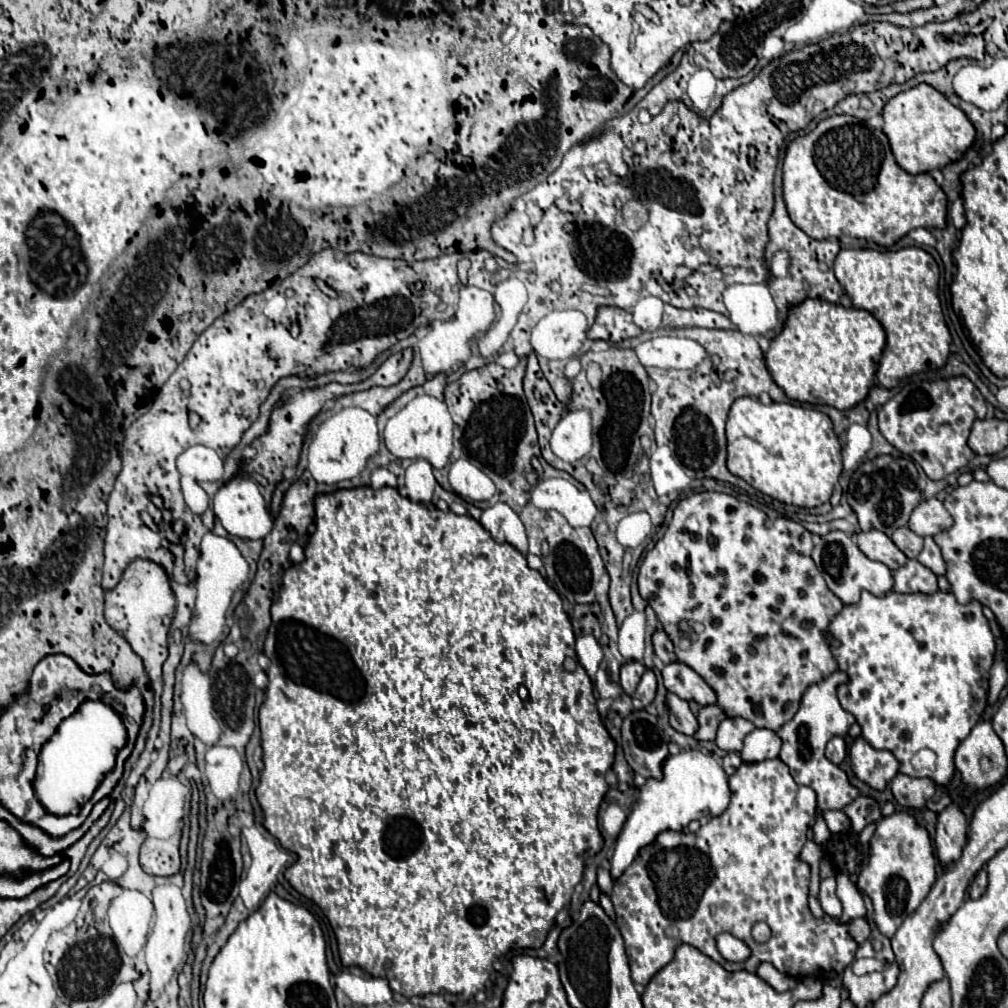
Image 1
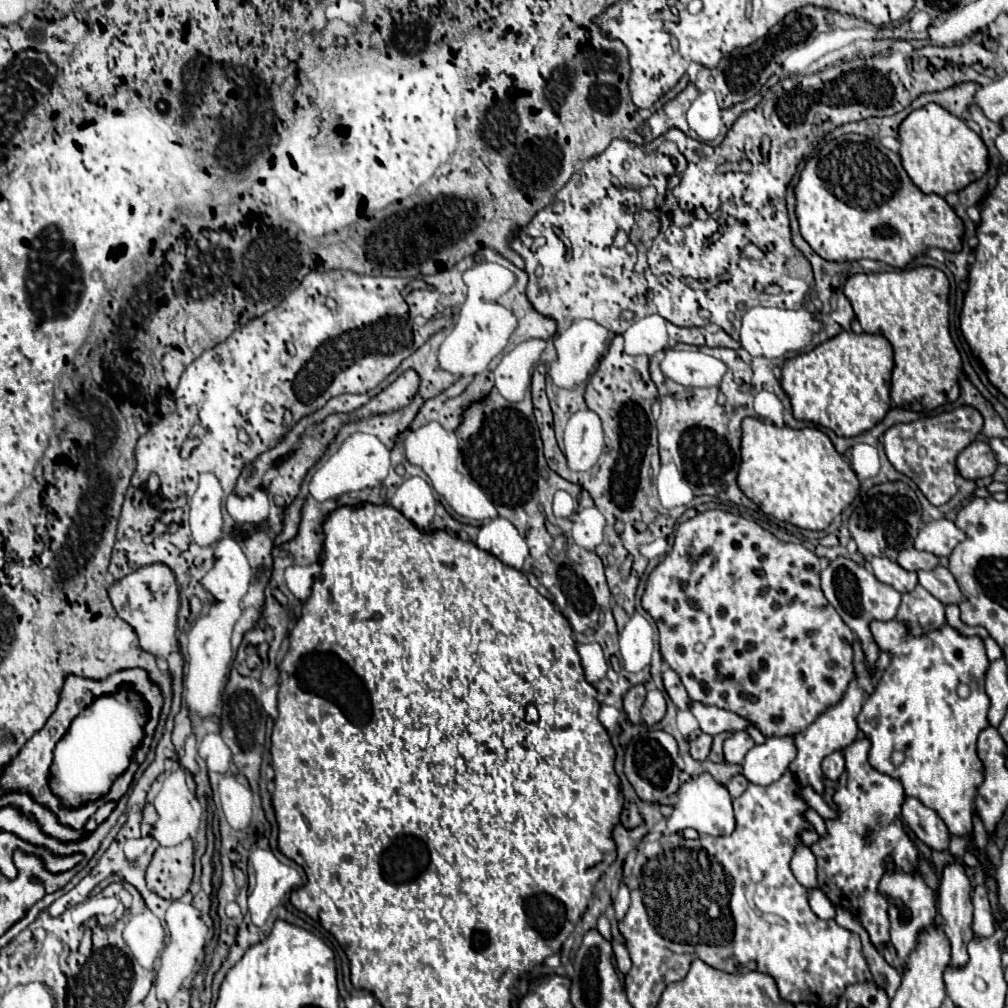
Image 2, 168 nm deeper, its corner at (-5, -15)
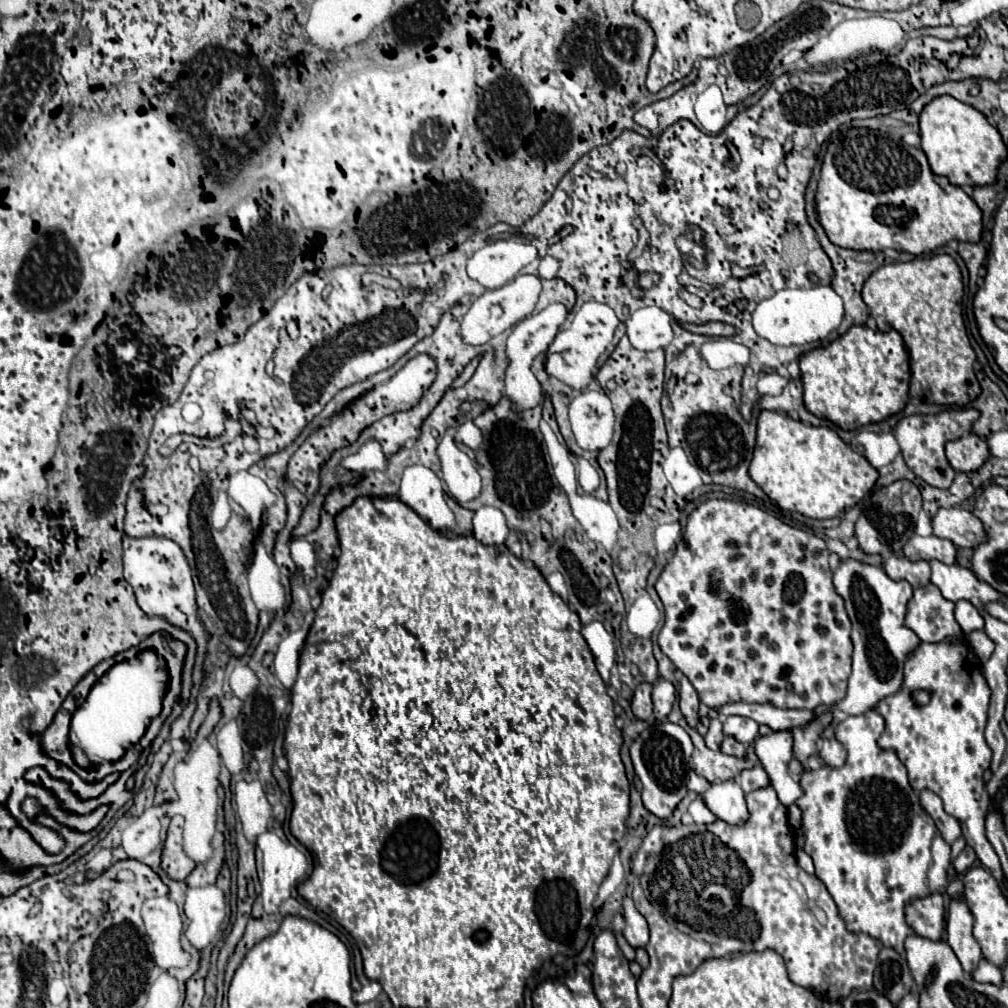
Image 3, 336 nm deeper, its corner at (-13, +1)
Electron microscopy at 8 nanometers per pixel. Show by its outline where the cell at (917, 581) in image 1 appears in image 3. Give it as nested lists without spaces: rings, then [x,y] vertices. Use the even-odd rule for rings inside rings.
[[[927,584],[913,592],[909,600],[909,610],[905,624],[923,640],[923,642],[941,642],[947,638],[965,640],[965,632],[953,616],[955,604],[943,600],[935,584]]]

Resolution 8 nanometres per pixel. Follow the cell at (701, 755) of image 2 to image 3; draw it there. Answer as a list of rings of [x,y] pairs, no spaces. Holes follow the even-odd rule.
[[[711,720],[711,726],[709,726],[709,732],[705,736],[705,744],[711,748],[711,750],[719,750],[723,742],[723,730],[721,730],[721,722],[719,720]]]

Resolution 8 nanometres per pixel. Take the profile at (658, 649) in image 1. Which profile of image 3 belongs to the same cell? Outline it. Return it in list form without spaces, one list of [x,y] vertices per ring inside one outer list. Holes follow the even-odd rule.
[[[681,678],[681,694],[679,694],[679,704],[681,704],[681,712],[687,718],[687,724],[691,728],[695,728],[699,724],[699,698],[695,688],[691,686],[691,682],[687,678]]]

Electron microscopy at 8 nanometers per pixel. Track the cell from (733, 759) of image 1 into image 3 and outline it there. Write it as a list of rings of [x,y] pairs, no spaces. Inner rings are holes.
[[[755,766],[751,770],[743,770],[737,778],[737,782],[741,784],[743,792],[753,792],[753,790],[759,790],[759,788],[765,788],[767,782],[769,782],[769,776],[767,772],[761,768],[761,766]]]

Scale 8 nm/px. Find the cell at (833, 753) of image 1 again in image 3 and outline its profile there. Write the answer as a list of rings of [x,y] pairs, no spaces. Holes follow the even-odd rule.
[[[831,736],[823,738],[819,756],[827,766],[833,766],[833,768],[841,768],[845,764],[845,760],[847,760],[847,752],[845,752],[843,744],[839,744],[839,740],[835,740]]]

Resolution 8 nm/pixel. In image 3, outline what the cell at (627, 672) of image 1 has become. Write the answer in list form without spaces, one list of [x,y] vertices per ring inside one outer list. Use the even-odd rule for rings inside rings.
[[[641,684],[633,698],[631,698],[631,708],[633,708],[633,714],[639,718],[639,720],[645,720],[649,722],[651,716],[653,716],[653,702],[651,702],[651,684]]]

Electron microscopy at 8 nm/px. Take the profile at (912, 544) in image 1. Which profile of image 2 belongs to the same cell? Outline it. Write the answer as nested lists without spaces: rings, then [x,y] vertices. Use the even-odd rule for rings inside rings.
[[[907,548],[907,550],[901,550],[899,552],[899,558],[897,562],[905,568],[905,570],[931,570],[935,568],[935,564],[939,564],[939,558],[931,552],[919,552],[915,548]]]

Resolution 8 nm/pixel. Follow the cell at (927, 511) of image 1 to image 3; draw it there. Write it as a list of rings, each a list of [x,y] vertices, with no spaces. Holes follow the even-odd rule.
[[[939,508],[931,524],[935,536],[951,540],[957,548],[975,548],[987,540],[981,520],[963,508]]]

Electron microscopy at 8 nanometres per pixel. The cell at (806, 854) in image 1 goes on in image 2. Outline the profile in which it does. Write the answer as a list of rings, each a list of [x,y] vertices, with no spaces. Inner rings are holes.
[[[807,846],[795,848],[791,870],[801,884],[805,884],[807,888],[817,888],[817,862],[813,852]]]

